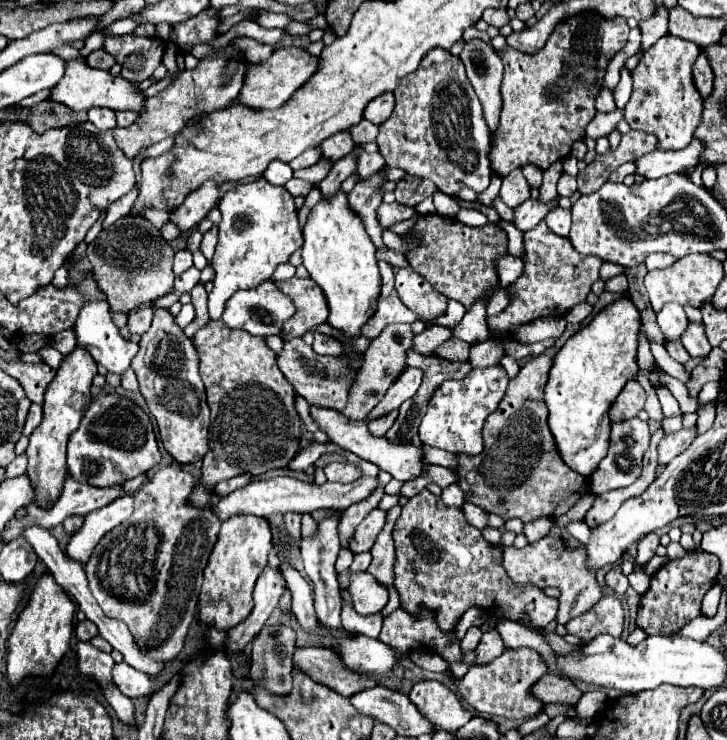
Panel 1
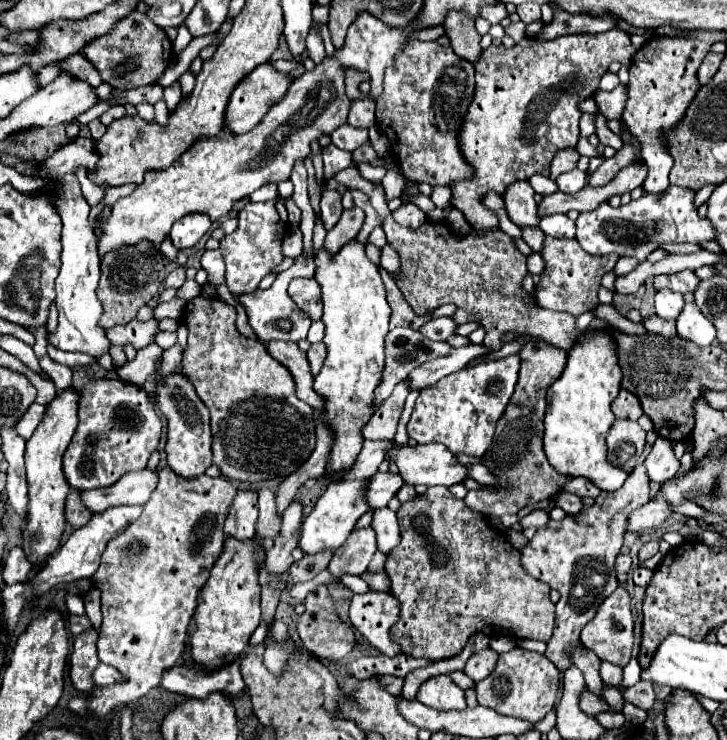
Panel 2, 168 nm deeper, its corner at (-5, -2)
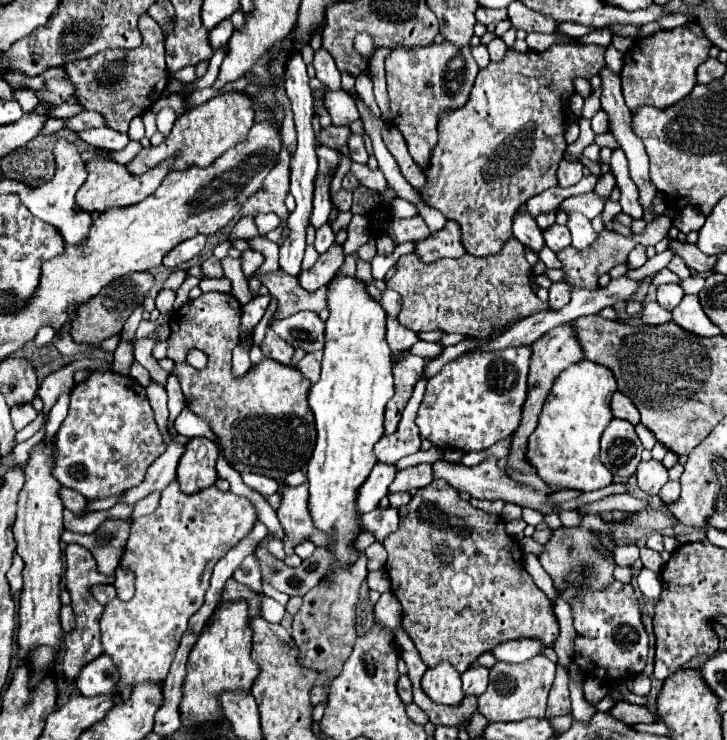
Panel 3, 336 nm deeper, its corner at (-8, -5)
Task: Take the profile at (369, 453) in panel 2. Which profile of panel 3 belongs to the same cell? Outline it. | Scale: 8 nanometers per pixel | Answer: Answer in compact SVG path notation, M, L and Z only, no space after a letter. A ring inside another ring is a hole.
M418 380L418 384L414 386L412 398L404 408L402 420L398 424L398 430L390 436L382 436L376 446L374 446L374 454L378 458L378 462L386 462L386 464L396 464L400 458L414 454L420 450L420 436L418 436L418 428L414 424L418 406L422 402L422 396L426 390L427 380Z

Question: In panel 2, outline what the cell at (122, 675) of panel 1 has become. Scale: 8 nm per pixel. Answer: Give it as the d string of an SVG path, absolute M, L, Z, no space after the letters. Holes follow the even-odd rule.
M99 663L97 669L93 671L93 681L95 681L95 685L113 685L117 681L123 681L123 677L119 675L119 671L115 667Z

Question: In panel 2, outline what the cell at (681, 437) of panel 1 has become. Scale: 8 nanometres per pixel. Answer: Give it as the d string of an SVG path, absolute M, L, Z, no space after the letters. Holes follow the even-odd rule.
M657 437L657 441L655 441L655 445L653 445L653 449L647 455L643 465L645 465L647 475L653 483L663 483L663 481L671 479L679 469L679 461L673 455L671 441L667 441L663 437Z

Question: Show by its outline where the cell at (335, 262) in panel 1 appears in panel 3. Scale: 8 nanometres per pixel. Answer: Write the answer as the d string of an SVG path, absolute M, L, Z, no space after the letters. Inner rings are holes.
M336 276L328 284L328 310L330 318L326 320L326 344L324 344L324 360L322 374L318 384L312 384L308 392L308 402L314 412L318 440L314 454L308 462L308 480L310 480L310 514L314 526L336 536L336 544L330 550L336 554L336 566L346 566L356 560L358 552L352 550L352 540L362 530L360 516L354 516L354 496L370 470L374 468L374 444L384 436L384 406L394 394L392 388L392 360L390 346L386 342L386 310L368 294L368 286L364 280L356 276Z

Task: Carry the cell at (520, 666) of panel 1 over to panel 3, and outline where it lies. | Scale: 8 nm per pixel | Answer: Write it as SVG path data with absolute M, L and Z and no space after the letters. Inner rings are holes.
M534 656L520 664L496 662L490 668L488 690L478 698L478 710L488 718L488 722L516 722L524 718L546 718L548 692L554 682L556 664L544 656Z

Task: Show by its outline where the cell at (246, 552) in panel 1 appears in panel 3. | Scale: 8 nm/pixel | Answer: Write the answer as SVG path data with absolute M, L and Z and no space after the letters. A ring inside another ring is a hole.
M234 600L220 604L188 656L188 676L184 680L184 696L180 704L182 724L212 724L222 718L222 708L218 708L220 692L252 686L258 676L258 666L250 660L250 642L248 602Z

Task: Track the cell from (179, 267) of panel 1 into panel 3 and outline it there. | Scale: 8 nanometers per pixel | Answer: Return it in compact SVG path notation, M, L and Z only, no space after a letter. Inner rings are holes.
M162 288L156 296L156 308L160 312L168 312L174 308L174 300L176 300L176 290L170 290L170 288Z

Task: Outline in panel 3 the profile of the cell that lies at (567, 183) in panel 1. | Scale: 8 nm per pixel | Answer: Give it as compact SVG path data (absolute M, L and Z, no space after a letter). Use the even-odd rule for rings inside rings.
M560 162L560 168L558 168L558 186L562 188L568 188L568 186L574 186L580 182L582 178L582 164L570 164L570 162Z

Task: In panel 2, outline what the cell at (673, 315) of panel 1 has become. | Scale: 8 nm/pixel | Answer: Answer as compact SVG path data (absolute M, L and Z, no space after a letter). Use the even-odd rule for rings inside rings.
M661 289L655 293L655 311L663 319L677 319L679 311L683 309L683 295L671 289Z

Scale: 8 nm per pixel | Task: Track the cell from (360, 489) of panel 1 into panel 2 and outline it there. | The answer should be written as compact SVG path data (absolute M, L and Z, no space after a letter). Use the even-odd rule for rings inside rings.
M375 473L367 485L367 503L371 509L387 507L389 499L403 487L403 477L399 473Z

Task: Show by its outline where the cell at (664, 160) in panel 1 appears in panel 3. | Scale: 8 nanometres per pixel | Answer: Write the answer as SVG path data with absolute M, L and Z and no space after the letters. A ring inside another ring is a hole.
M586 192L586 194L580 194L580 196L570 196L566 198L558 210L564 210L564 212L582 212L586 218L596 218L602 210L604 210L604 204L606 204L608 198L604 196L598 196L596 192Z

